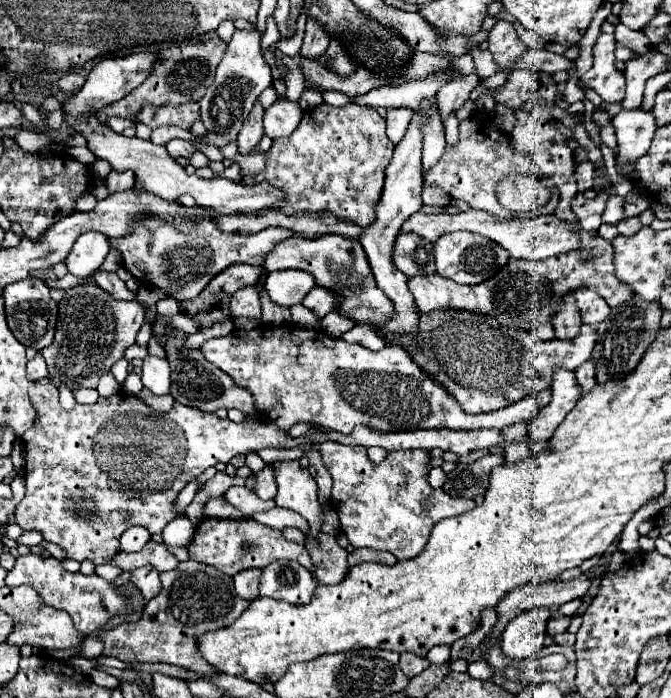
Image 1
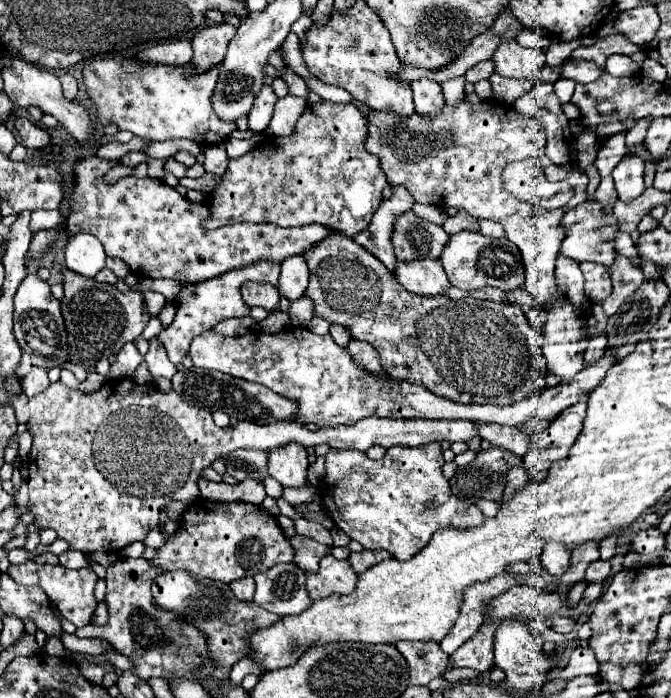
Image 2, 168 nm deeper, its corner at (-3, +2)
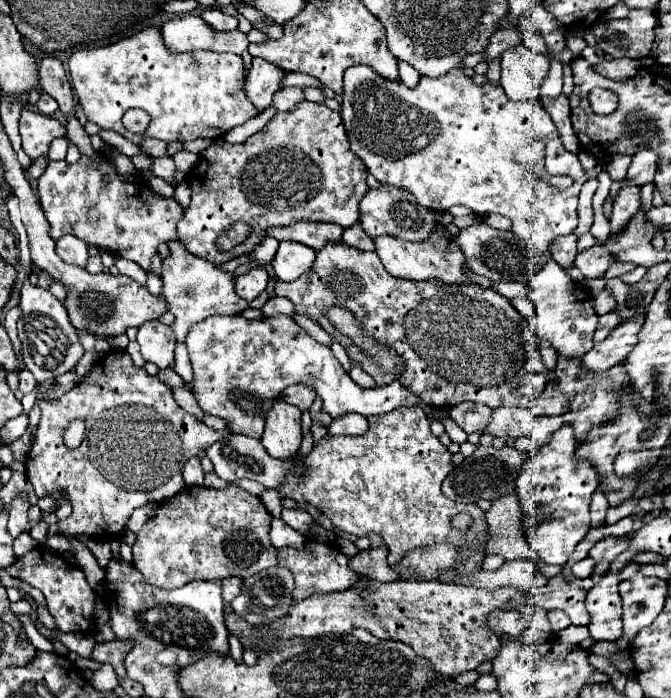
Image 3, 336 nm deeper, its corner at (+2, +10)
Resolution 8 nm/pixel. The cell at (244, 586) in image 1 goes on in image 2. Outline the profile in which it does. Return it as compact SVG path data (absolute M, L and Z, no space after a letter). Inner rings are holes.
M244 578L244 580L234 580L230 584L232 592L236 594L238 600L252 600L254 598L254 578Z

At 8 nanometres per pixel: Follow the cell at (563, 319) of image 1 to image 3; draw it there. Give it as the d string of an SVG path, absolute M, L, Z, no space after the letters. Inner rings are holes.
M575 234L557 236L551 242L551 256L561 268L571 268L577 256L577 236Z

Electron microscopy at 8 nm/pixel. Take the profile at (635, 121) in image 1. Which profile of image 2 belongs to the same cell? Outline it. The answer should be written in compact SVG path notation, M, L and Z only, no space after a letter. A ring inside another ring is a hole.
M626 154L616 164L616 168L612 170L612 178L614 178L614 184L616 184L618 198L628 202L628 200L640 196L644 192L642 176L644 176L644 162L642 162L642 158L638 158L634 154Z

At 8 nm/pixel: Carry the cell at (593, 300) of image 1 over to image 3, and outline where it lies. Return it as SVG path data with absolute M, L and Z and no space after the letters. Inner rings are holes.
M595 244L593 248L587 248L577 254L575 266L585 274L585 278L603 278L611 260L611 252L607 252L603 244Z

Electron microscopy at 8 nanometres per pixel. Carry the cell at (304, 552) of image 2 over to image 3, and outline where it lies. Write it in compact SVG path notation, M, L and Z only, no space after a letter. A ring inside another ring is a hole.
M281 518L271 520L271 530L269 530L269 540L275 548L291 546L291 548L303 548L305 536L295 532L291 526L287 526Z

